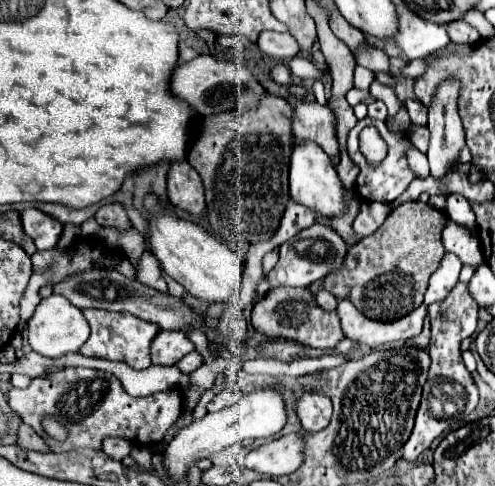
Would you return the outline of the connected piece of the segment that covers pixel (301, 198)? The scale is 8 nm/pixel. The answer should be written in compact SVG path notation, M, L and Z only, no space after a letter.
M303 142L293 146L291 154L291 170L289 170L289 190L291 190L291 200L313 210L317 216L323 218L333 218L333 216L343 216L349 208L345 202L345 188L331 164L331 160L315 146L313 142Z

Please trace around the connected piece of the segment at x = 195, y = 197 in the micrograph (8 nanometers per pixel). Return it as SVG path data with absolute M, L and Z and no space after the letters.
M173 162L167 174L169 202L193 216L205 214L203 182L189 162Z

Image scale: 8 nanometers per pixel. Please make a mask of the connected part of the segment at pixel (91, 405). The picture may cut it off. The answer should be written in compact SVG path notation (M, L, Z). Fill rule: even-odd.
M63 368L59 372L33 378L31 386L25 390L13 388L9 392L9 406L51 446L53 452L69 452L79 448L99 450L107 436L123 438L131 444L137 442L143 446L151 446L151 442L159 444L165 432L179 418L183 400L179 390L165 390L145 398L133 398L123 390L121 382L107 372L89 368ZM47 416L55 416L67 428L69 436L65 442L49 438L49 434L43 430L41 422Z

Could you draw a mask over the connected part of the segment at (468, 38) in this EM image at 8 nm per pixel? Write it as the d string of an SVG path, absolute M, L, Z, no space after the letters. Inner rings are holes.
M463 18L449 22L445 28L447 28L451 42L467 42L467 44L479 42L479 32L471 24L467 24Z

